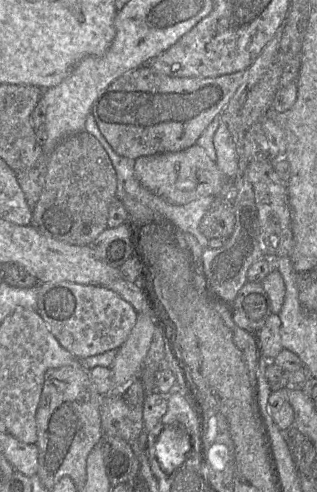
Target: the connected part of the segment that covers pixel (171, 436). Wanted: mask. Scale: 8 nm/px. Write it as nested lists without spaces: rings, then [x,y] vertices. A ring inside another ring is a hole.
[[[174,425],[165,426],[151,449],[155,472],[171,474],[186,461],[190,450],[190,438],[184,429]]]

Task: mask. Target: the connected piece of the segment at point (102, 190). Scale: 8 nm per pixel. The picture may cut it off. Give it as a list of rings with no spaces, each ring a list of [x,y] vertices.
[[[86,131],[64,138],[47,156],[47,173],[30,225],[42,234],[74,245],[89,245],[107,226],[108,208],[117,198],[115,169],[97,139]]]

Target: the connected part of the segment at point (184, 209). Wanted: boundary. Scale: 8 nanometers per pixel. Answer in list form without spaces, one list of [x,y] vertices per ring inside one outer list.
[[[148,192],[138,202],[161,214],[172,221],[175,231],[182,231],[195,236],[199,244],[205,249],[209,240],[200,232],[200,221],[212,204],[215,196],[206,196],[193,200],[184,205],[170,204],[162,198]]]

